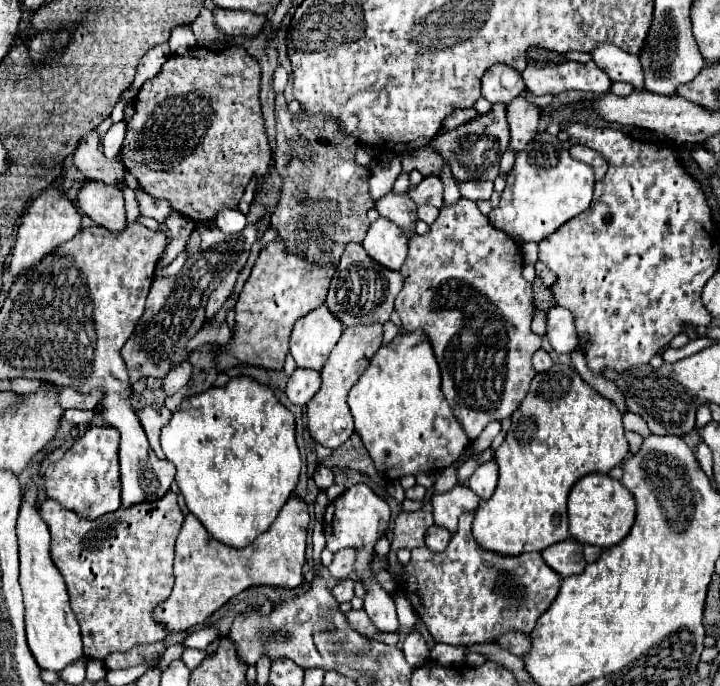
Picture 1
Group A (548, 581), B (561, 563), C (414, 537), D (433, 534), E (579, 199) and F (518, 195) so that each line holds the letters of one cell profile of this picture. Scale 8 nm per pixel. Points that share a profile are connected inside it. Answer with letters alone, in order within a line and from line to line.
A
B
C
D
E F

